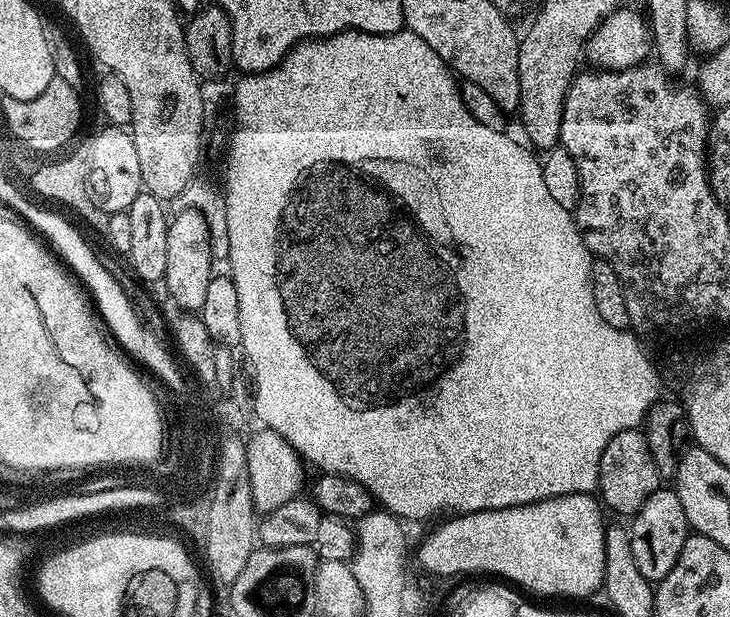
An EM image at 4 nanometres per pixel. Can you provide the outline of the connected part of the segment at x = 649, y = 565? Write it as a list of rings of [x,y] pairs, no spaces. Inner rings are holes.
[[[671,487],[657,488],[650,498],[631,517],[630,546],[634,550],[634,562],[638,562],[638,570],[647,580],[659,582],[674,570],[674,562],[678,562],[678,554],[682,554],[682,546],[686,546],[686,538],[690,535],[690,525],[686,518],[686,510],[682,510],[682,502]]]

